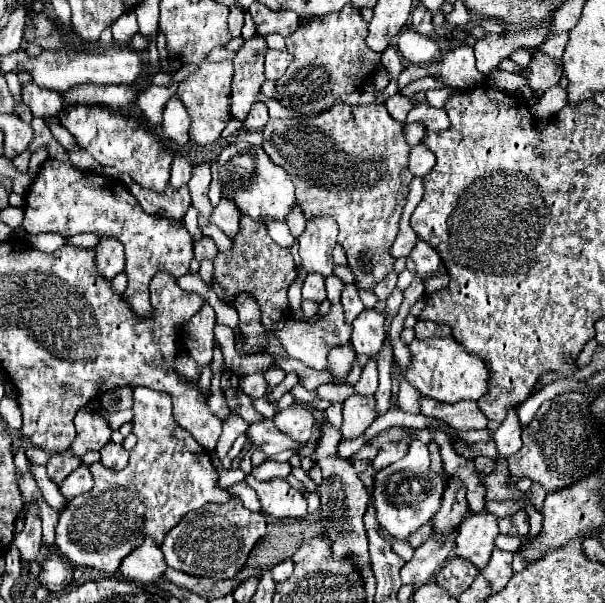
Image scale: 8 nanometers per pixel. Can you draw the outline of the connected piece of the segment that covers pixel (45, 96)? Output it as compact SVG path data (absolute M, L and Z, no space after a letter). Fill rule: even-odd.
M35 83L23 85L23 103L29 105L33 117L57 117L63 109L63 97L57 91L41 89Z

